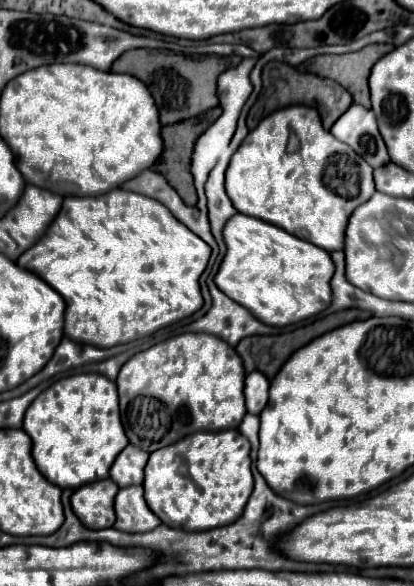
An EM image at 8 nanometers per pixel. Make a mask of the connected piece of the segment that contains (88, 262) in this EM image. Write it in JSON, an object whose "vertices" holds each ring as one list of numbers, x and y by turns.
{"vertices":[[113,189,97,197,65,197,53,225,17,259,17,265,37,273,65,299,65,337,87,345,115,347,147,337,201,309,199,277,207,267,209,255,211,247,185,229,165,205,139,193]]}

